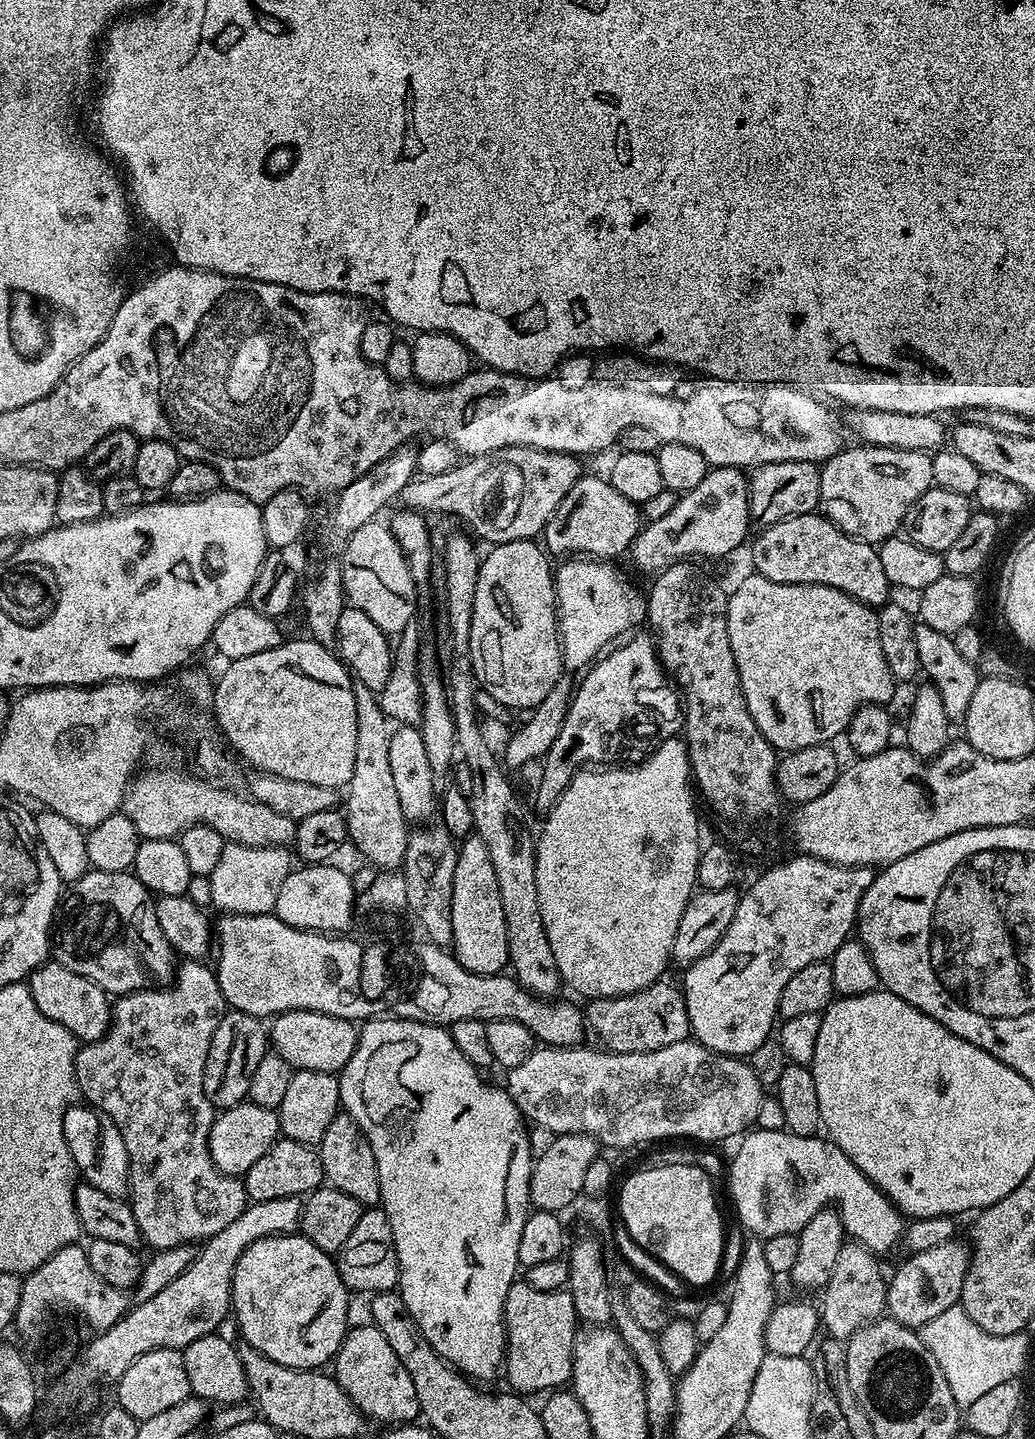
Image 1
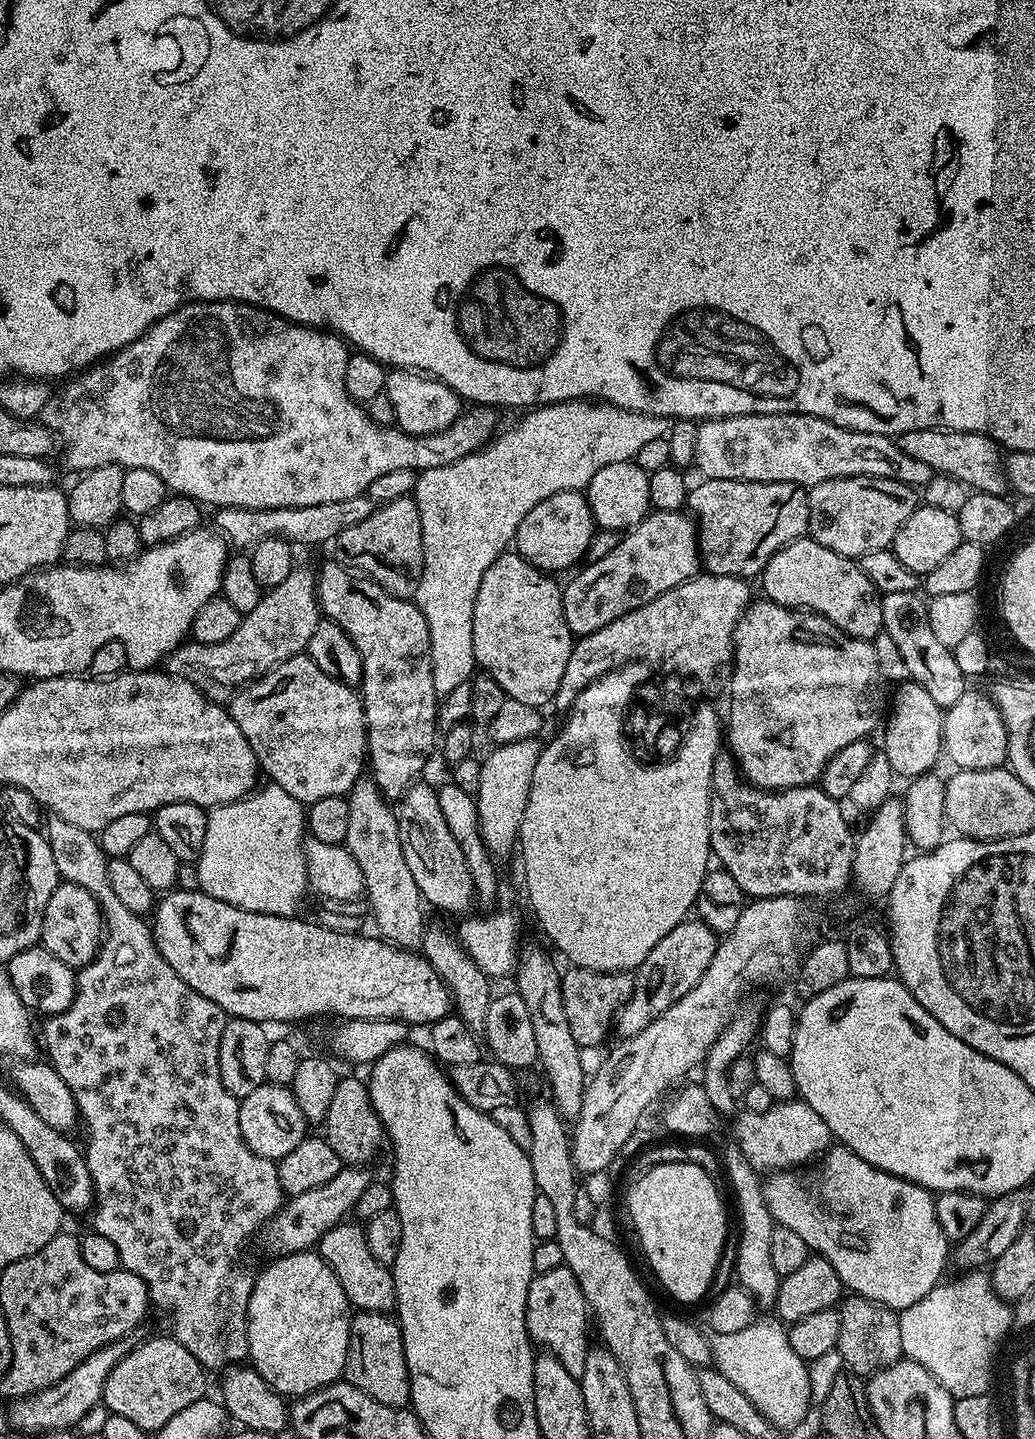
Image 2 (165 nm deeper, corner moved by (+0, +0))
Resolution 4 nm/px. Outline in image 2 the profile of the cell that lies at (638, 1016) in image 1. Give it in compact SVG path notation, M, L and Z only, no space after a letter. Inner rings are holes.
M569 967L560 977L562 1007L570 1022L570 1034L581 1050L600 1044L613 1031L616 1015L623 1010L634 994L636 977L632 972L591 972L585 968Z

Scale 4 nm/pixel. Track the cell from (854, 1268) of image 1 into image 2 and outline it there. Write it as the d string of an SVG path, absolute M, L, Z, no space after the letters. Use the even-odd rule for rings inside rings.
M852 1294L839 1305L838 1311L840 1325L836 1351L843 1358L844 1367L849 1373L868 1378L879 1368L890 1366L904 1356L900 1318L893 1309Z

